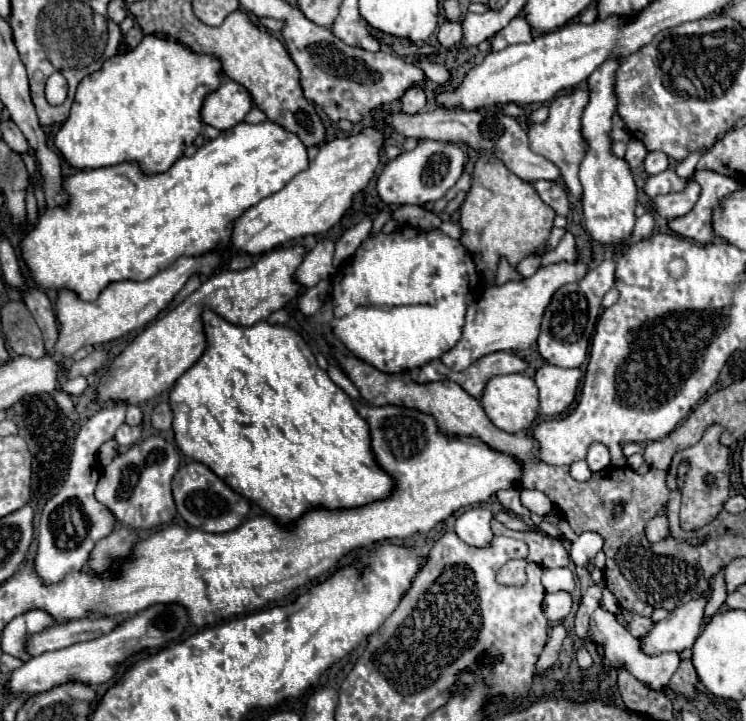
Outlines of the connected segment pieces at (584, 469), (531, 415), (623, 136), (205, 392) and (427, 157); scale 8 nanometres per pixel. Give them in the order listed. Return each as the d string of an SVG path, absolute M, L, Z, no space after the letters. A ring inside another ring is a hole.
M581 459L571 465L571 477L577 481L589 481L593 477L593 471L587 467L587 461Z
M515 373L515 375L501 375L493 377L489 385L485 387L485 393L481 397L481 405L487 413L487 417L495 423L495 427L517 433L517 431L529 431L529 425L535 421L539 413L539 393L535 387L535 381L529 375Z
M615 115L613 119L613 133L611 133L613 141L629 141L631 139L631 133L629 129L625 129L625 123L619 119L619 115Z
M209 307L203 309L203 327L205 327L205 337L207 337L207 347L203 351L203 355L199 357L199 361L187 369L177 383L173 385L173 389L169 391L169 407L173 411L173 433L175 433L175 443L181 449L183 455L205 463L209 469L213 469L213 473L217 473L217 477L221 477L231 489L235 489L237 493L241 493L243 497L255 501L265 513L269 513L271 517L279 519L281 523L289 523L295 521L297 517L301 517L307 509L311 507L329 507L329 509L341 509L341 507L361 507L367 505L371 501L377 499L385 499L391 489L393 489L393 479L377 467L373 453L371 453L371 439L369 439L369 425L363 417L359 417L359 413L353 407L353 401L343 393L341 387L337 387L327 371L319 369L313 357L311 347L303 341L303 337L291 329L291 327L283 327L283 325L271 325L267 321L259 321L251 327L243 327L243 325L233 325L229 321L225 321L221 315L217 315L215 311L211 311Z
M423 139L413 151L405 151L399 157L391 159L379 179L377 179L377 193L383 203L387 205L425 205L429 201L439 201L445 193L457 183L463 173L463 159L465 153L453 143L439 143Z

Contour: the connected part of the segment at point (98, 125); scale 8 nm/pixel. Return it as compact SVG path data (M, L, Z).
M145 35L133 51L111 57L97 73L79 83L71 115L55 135L55 147L77 169L97 169L137 161L143 173L163 173L203 131L201 107L207 95L221 87L221 81L223 65L215 55L195 53L189 45L161 39L159 35Z

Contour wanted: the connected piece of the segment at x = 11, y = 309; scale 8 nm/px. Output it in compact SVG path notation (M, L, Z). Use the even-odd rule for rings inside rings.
M7 301L1 307L1 329L7 345L17 355L27 355L33 359L43 357L43 337L25 303Z

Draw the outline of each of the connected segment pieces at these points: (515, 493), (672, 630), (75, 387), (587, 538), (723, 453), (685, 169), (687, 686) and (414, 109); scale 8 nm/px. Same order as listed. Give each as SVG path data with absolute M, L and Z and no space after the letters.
M507 489L497 491L497 501L503 505L503 509L515 517L529 517L529 509L525 509L519 501L519 489Z
M707 597L689 601L689 605L681 605L673 609L667 619L655 623L647 635L639 639L643 653L657 657L669 651L681 653L683 649L693 647L695 639L699 637L701 623L703 623L703 609Z
M77 377L77 379L63 381L61 387L59 387L59 391L69 393L69 395L81 395L85 389L87 389L87 379L85 377Z
M587 531L587 533L581 533L577 537L577 541L573 541L569 557L571 557L575 567L585 567L601 551L601 547L603 547L601 535Z
M711 425L703 439L689 447L679 451L673 457L673 463L669 467L669 477L667 477L667 487L673 489L675 485L675 473L677 473L677 465L683 457L689 457L689 475L685 477L685 487L683 487L683 501L681 501L681 527L685 531L697 531L701 527L705 527L709 521L713 521L717 517L717 513L723 509L725 501L729 499L729 449L725 445L721 445L719 441L721 435L721 427L719 425Z
M699 151L699 153L689 155L685 161L679 163L679 167L675 169L675 173L677 173L679 177L689 177L689 175L695 171L695 165L697 165L697 161L699 161L699 157L701 157L703 153L705 153L705 151Z
M689 661L689 667L679 667L677 673L671 677L669 689L677 691L681 695L693 697L695 695L695 683L697 683L697 673L695 673L695 667L691 665L691 661Z
M413 85L401 97L401 111L413 115L413 113L419 113L423 107L425 107L425 91L423 91L423 87Z

